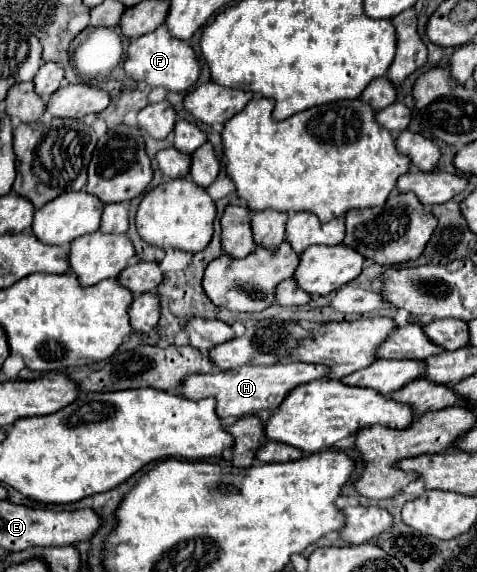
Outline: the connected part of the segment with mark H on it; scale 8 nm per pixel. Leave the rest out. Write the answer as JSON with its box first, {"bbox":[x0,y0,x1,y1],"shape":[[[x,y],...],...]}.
{"bbox":[179,362,327,418],"shape":[[[287,362],[273,366],[239,366],[235,370],[213,370],[203,376],[187,376],[179,386],[179,394],[189,400],[199,398],[215,398],[215,412],[219,418],[227,416],[247,416],[259,410],[275,410],[287,392],[303,382],[311,382],[317,378],[325,378],[327,368],[321,364],[303,364],[303,362]]]}

